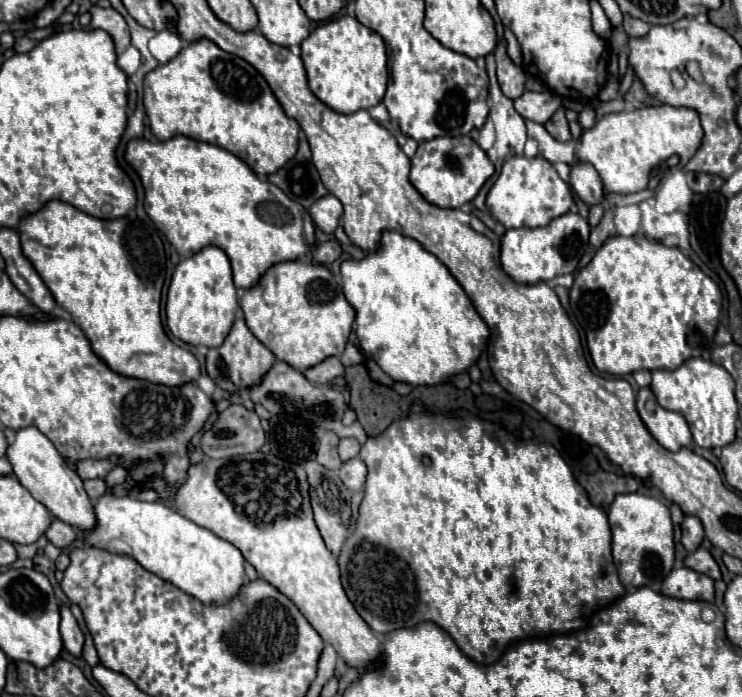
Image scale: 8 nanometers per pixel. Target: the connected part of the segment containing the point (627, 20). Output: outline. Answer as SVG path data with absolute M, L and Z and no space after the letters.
M624 14L624 22L622 22L622 28L626 30L626 34L628 34L628 36L636 38L636 36L644 36L644 34L648 32L648 28L650 28L650 26L648 26L646 22L638 20L638 18L632 18L632 16Z

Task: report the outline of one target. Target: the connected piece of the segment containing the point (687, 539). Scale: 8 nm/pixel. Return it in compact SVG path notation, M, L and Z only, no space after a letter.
M686 516L682 522L682 544L688 552L694 552L704 538L702 522L696 516Z

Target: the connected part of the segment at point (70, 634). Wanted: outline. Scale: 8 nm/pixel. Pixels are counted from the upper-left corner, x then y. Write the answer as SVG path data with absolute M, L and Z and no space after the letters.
M60 606L60 634L62 634L62 642L64 642L64 648L74 654L74 656L80 656L82 654L82 646L84 646L84 634L76 622L76 618L72 616L70 608L68 606Z

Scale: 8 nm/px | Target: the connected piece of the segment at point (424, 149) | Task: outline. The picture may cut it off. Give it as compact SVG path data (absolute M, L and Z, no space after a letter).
M438 136L418 144L416 154L412 156L410 182L428 202L440 208L460 208L462 204L474 200L482 184L492 174L494 164L470 136Z

